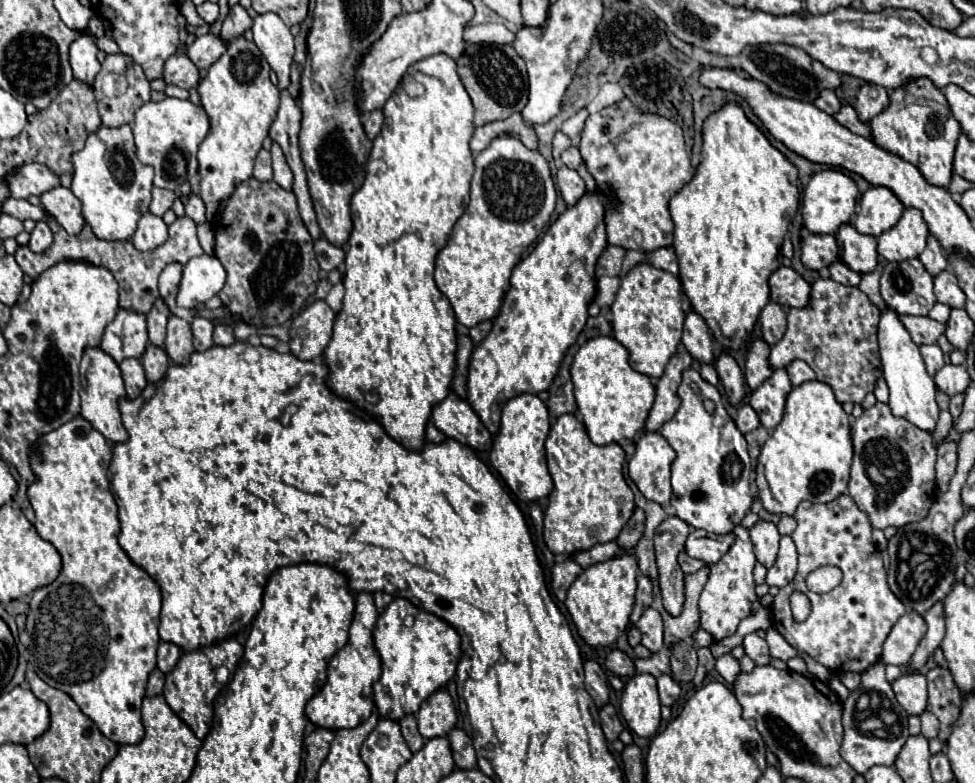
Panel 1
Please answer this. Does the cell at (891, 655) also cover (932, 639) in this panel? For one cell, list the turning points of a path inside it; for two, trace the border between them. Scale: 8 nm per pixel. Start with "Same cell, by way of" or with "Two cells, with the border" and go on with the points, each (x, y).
Two cells, with the border (905, 669), (919, 647), (923, 636), (927, 633), (927, 623), (925, 622), (924, 615)

